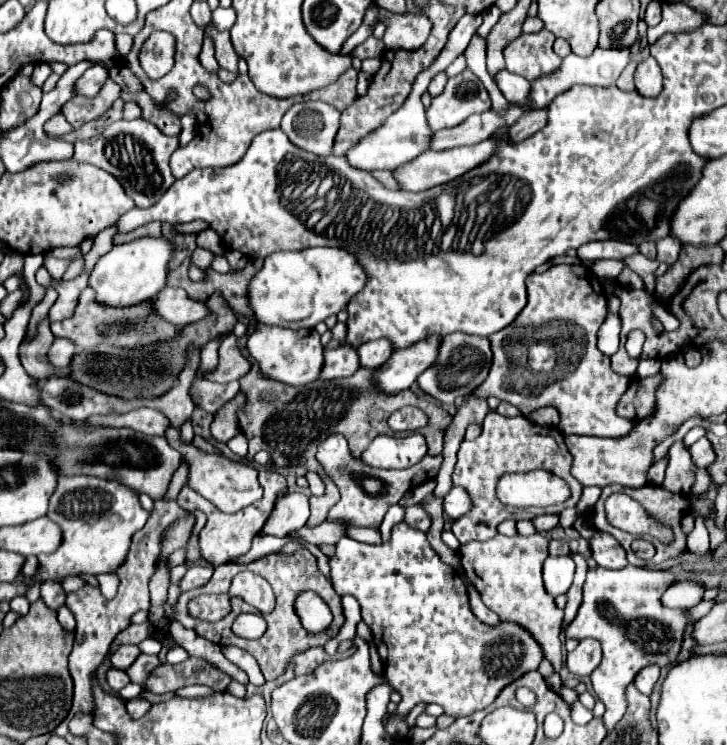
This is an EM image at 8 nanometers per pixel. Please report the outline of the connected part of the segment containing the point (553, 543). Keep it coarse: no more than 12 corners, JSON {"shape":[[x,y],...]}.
{"shape":[[550,540],[550,556],[566,556],[570,548],[564,540]]}

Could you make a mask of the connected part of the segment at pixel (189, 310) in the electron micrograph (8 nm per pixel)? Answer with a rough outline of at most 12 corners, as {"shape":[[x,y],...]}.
{"shape":[[168,288],[154,298],[154,310],[178,326],[210,314],[204,302],[182,288]]}

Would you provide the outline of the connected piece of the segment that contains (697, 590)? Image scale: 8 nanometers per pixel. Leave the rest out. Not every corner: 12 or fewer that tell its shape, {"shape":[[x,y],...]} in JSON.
{"shape":[[682,580],[664,592],[668,608],[702,602],[704,584]]}

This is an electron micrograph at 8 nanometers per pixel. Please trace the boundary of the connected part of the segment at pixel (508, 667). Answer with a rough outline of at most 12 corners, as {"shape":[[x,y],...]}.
{"shape":[[406,522],[342,536],[332,586],[374,634],[396,716],[488,708],[538,668],[526,628],[480,622]]}

